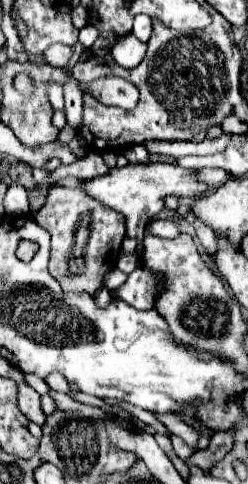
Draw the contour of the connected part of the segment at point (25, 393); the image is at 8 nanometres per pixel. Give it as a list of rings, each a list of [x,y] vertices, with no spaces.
[[[18,383],[18,409],[38,425],[44,425],[44,413],[40,409],[40,395],[26,383]]]

